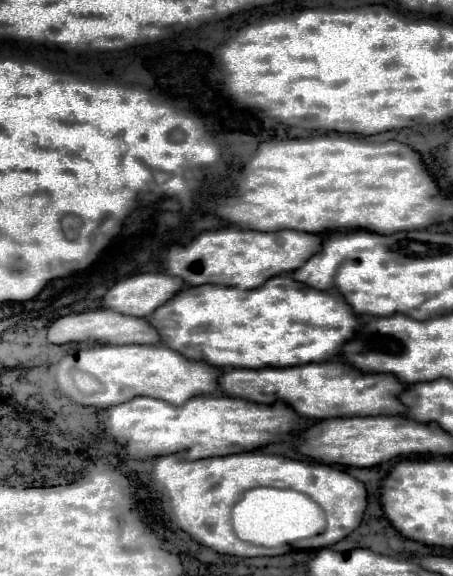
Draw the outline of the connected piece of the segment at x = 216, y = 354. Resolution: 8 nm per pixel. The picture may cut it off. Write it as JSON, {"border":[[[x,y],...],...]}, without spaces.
{"border":[[[288,274],[274,276],[262,284],[262,288],[240,290],[236,286],[222,284],[204,284],[184,288],[176,298],[160,306],[154,314],[150,314],[148,322],[160,332],[162,342],[170,348],[180,350],[186,358],[202,358],[218,368],[286,368],[310,362],[326,362],[340,354],[342,346],[354,338],[360,330],[360,318],[352,310],[352,306],[344,300],[344,296],[332,290],[316,290]]]}

